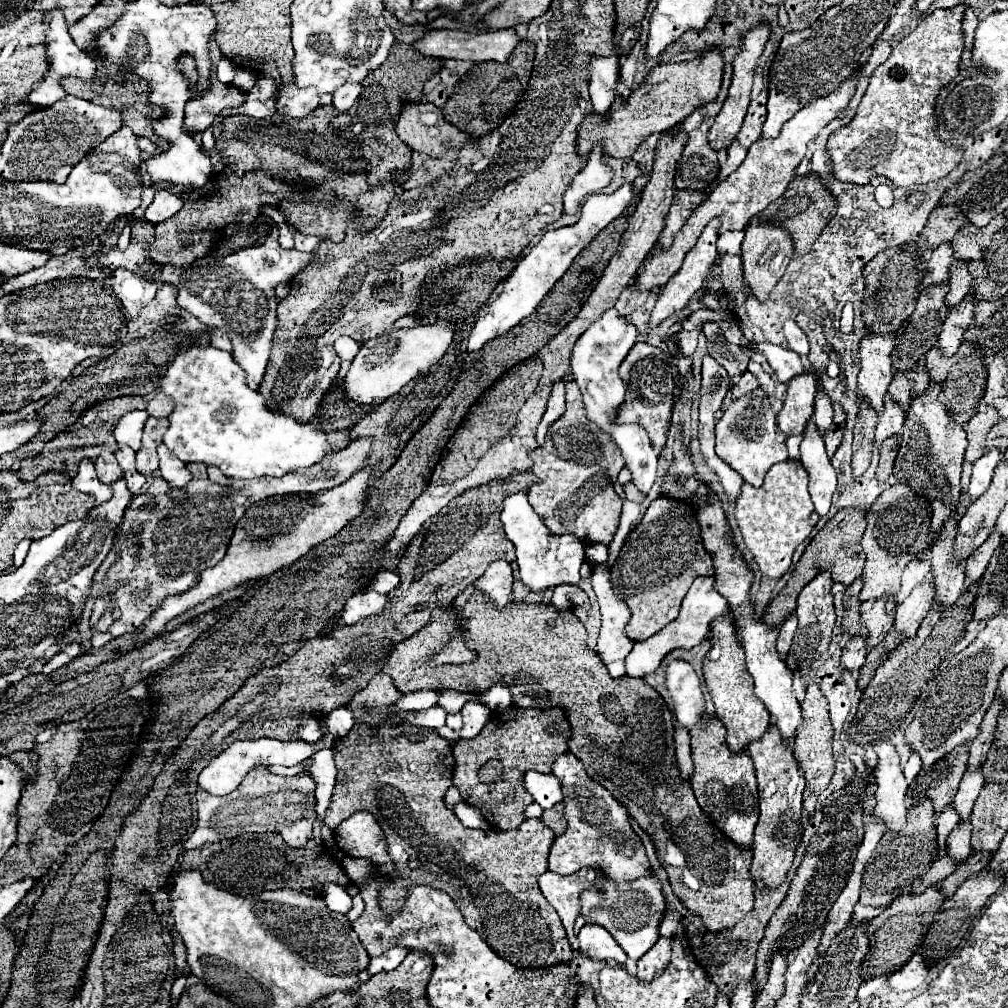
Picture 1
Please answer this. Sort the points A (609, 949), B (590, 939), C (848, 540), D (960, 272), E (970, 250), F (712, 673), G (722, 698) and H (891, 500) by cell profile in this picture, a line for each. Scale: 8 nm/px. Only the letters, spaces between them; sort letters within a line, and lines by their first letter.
A B
C
D
E
F G
H

